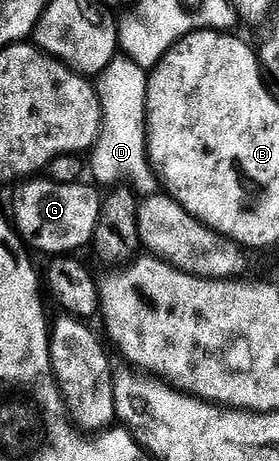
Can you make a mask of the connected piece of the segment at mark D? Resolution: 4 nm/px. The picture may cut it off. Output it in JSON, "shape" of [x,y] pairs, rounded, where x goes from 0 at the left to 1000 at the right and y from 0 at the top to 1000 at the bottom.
{"shape":[[[427,117],[344,167],[341,189],[362,226],[362,289],[326,325],[333,349],[323,345],[312,356],[326,382],[333,373],[330,388],[351,401],[387,403],[466,395],[509,427],[552,423],[570,408],[570,384],[534,345],[530,154]]]}

